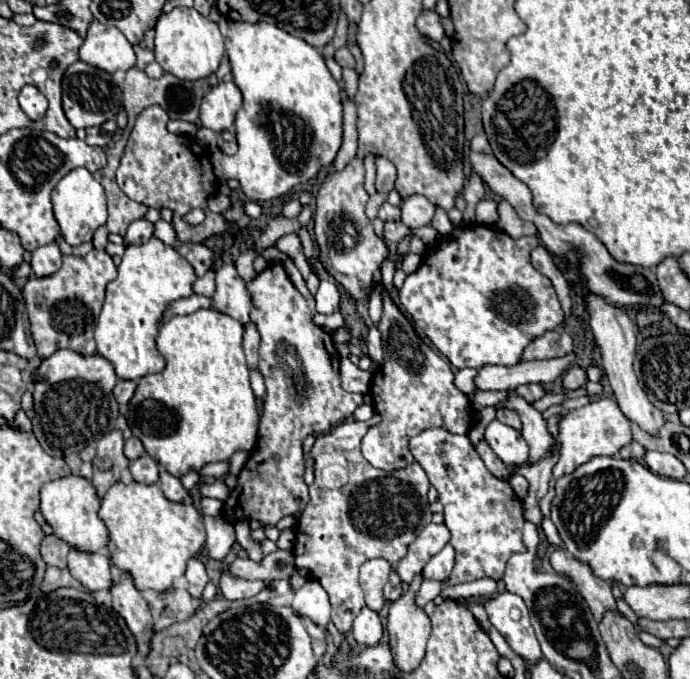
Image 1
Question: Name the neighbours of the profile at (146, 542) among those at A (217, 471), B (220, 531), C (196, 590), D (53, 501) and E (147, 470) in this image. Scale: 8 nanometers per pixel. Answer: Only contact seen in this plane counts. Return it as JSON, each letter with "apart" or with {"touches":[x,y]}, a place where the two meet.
{"A":"apart","B":{"touches":[205,533]},"C":{"touches":[187,563]},"D":{"touches":[103,522]},"E":{"touches":[145,482]}}

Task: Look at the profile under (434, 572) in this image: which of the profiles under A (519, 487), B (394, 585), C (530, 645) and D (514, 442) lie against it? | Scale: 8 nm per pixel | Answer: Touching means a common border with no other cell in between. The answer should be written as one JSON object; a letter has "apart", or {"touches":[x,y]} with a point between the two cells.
{"A":"apart","B":"apart","C":"apart","D":"apart"}

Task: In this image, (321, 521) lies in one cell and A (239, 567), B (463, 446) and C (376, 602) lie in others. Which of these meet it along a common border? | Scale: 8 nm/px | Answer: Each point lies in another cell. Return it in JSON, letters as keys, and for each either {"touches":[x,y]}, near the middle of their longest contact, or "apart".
{"A":{"touches":[294,559]},"B":{"touches":[424,471]},"C":{"touches":[358,574]}}

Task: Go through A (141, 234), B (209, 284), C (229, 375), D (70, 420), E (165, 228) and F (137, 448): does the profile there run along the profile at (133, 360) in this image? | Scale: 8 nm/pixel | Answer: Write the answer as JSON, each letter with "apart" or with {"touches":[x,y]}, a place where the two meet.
{"A":{"touches":[141,243]},"B":{"touches":[193,285]},"C":{"touches":[159,352]},"D":{"touches":[111,364]},"E":{"touches":[163,241]},"F":"apart"}

